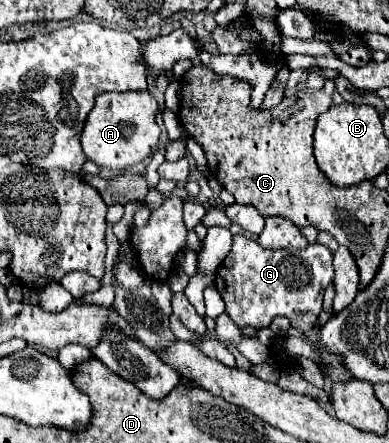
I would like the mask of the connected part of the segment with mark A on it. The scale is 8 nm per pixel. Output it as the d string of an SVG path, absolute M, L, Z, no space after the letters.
M149 91L99 93L81 133L83 153L99 167L109 169L125 169L143 161L147 155L153 155L159 145L161 129L155 121L157 111L159 103Z

